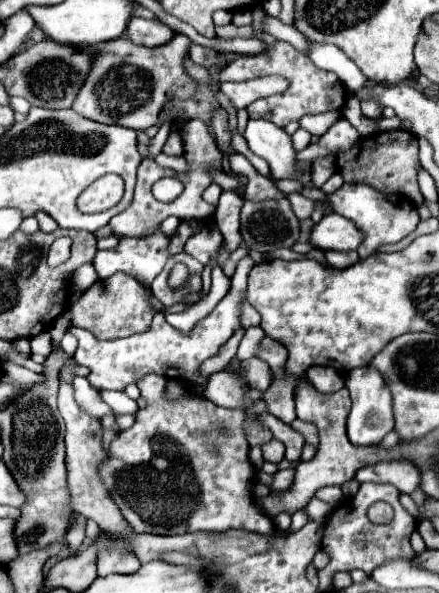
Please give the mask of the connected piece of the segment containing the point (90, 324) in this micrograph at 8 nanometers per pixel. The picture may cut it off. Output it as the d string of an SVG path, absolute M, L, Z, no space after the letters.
M117 272L107 280L97 280L83 296L71 304L71 322L77 328L91 330L99 340L125 338L135 332L145 332L151 326L153 306L145 288L129 274Z

